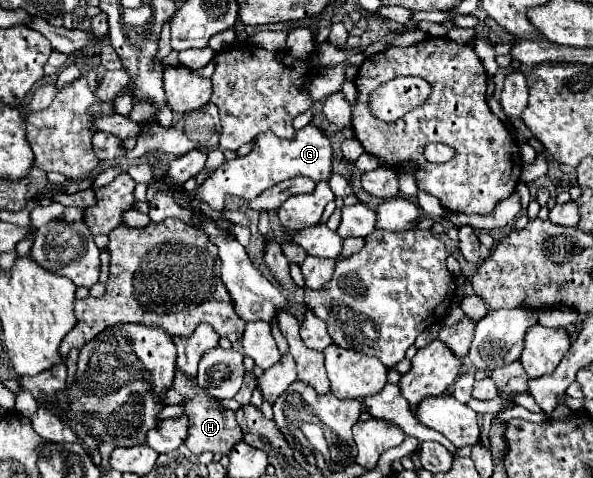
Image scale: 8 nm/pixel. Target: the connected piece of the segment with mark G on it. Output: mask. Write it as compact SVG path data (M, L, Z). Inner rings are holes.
M312 123L298 129L296 137L292 137L292 139L280 139L274 133L258 133L258 137L252 139L252 143L254 145L252 145L252 151L248 155L232 159L232 161L224 161L216 171L210 173L206 183L198 189L198 197L202 197L212 209L222 211L226 195L236 195L236 197L242 197L242 199L254 199L254 197L258 197L258 193L266 191L268 187L274 187L276 183L280 183L284 179L298 177L298 175L310 177L316 183L318 181L330 181L330 175L332 175L332 145L330 145L330 139L324 135L324 131L316 125L312 125Z

